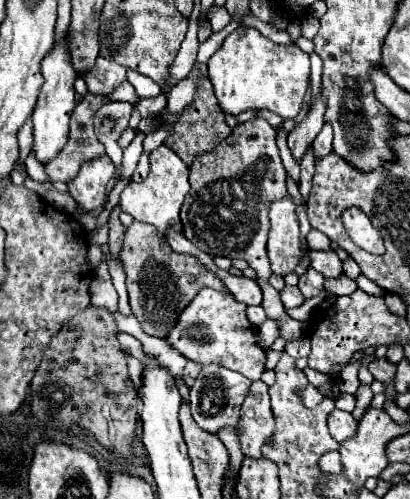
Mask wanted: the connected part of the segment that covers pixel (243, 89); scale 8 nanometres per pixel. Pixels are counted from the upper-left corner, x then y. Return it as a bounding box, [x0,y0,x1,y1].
[208,26,310,120]

